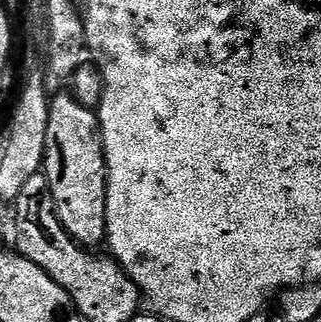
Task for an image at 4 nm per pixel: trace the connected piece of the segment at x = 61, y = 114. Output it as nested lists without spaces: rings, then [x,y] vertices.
[[[57,92],[49,103],[47,148],[43,173],[57,205],[57,219],[80,246],[97,248],[106,241],[107,164],[101,119],[94,111],[77,102],[69,92]]]

